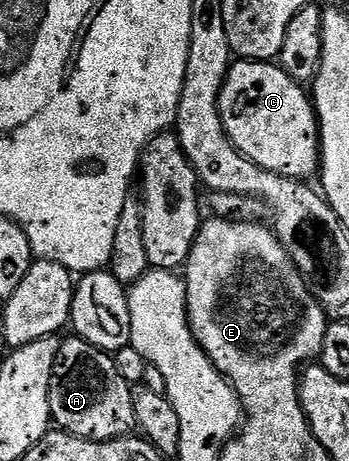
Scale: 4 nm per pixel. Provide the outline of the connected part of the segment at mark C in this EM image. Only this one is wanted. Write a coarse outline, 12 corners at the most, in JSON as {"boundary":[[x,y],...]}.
{"boundary":[[273,61],[233,63],[230,142],[285,178],[320,170],[311,95]]}

